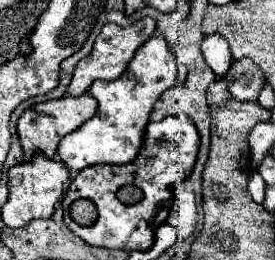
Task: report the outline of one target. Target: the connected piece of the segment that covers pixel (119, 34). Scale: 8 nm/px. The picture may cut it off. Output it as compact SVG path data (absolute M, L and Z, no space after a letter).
M145 17L129 27L119 27L119 25L113 25L113 23L107 23L101 33L97 35L95 39L95 45L93 45L93 51L81 59L73 71L73 79L71 79L71 85L69 85L69 95L71 97L79 97L83 93L87 93L87 89L91 87L93 81L97 79L103 79L103 81L113 81L113 79L119 79L125 69L127 69L127 63L131 61L131 57L135 55L135 51L153 35L155 31L155 21L151 17Z

